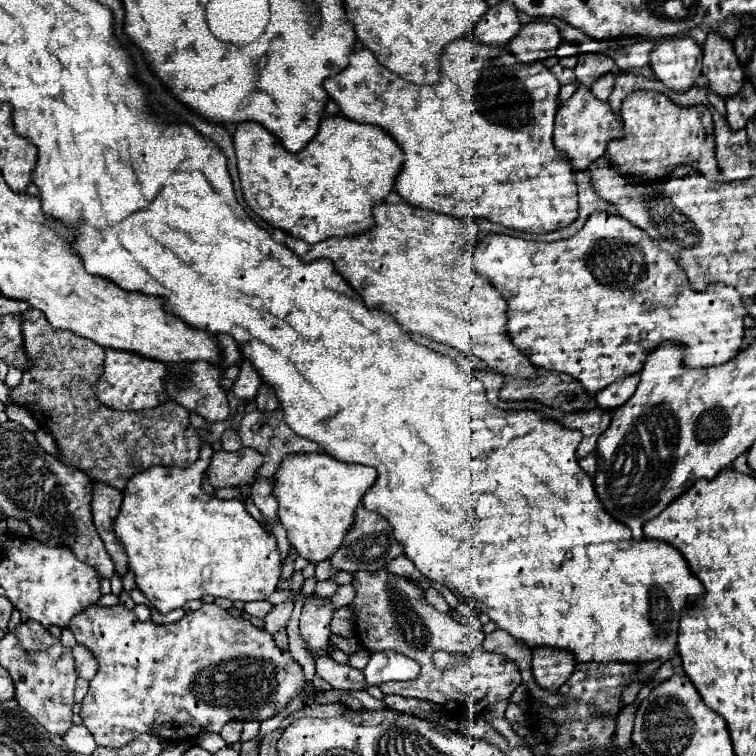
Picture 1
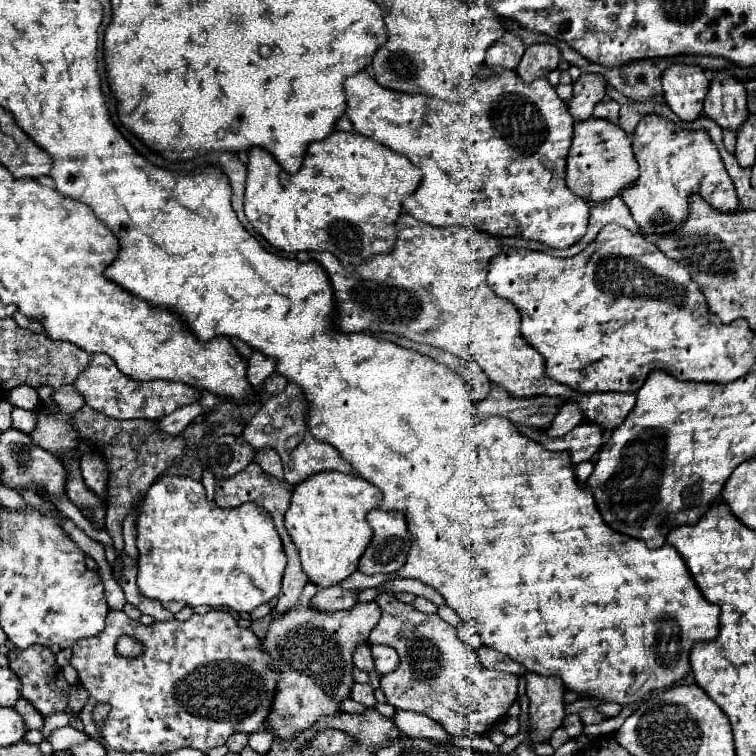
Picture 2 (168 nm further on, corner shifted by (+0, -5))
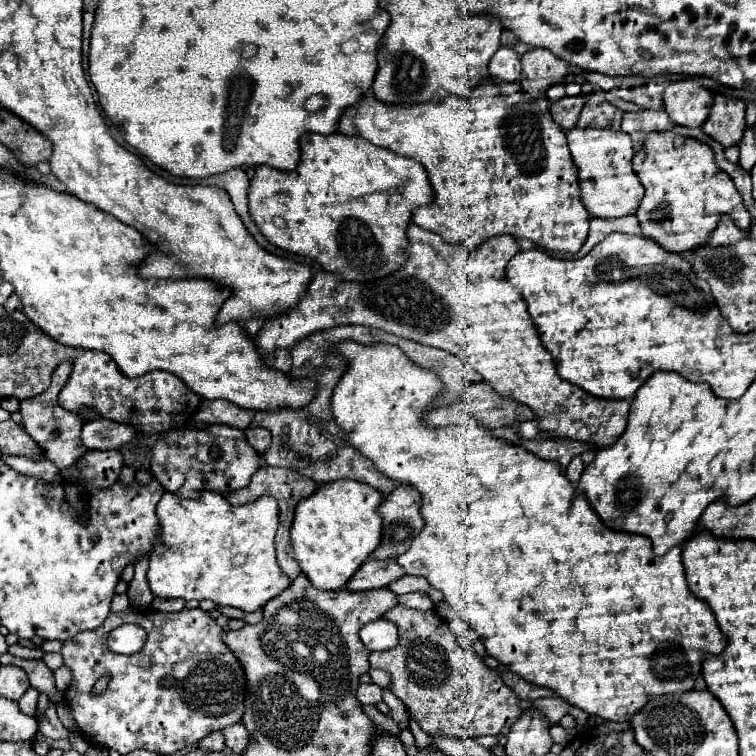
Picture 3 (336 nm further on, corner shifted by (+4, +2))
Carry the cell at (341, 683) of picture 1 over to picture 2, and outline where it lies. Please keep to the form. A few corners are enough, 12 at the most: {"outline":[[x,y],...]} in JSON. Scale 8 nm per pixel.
{"outline":[[355,683],[351,699],[365,707],[375,705],[373,687]]}

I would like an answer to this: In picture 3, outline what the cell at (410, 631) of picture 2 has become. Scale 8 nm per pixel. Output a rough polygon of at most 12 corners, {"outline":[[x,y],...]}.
{"outline":[[433,610],[370,667],[429,736],[497,736],[521,700]]}

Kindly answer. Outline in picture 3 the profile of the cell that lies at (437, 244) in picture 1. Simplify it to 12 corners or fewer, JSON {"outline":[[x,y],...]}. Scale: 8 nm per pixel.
{"outline":[[409,224],[371,284],[321,270],[261,354],[341,324],[447,350],[539,430],[615,444],[629,400],[561,380],[505,268]]}

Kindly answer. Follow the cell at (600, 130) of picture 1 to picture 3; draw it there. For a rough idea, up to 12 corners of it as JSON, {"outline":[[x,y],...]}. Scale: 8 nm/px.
{"outline":[[573,128],[583,204],[595,218],[637,212],[631,136]]}

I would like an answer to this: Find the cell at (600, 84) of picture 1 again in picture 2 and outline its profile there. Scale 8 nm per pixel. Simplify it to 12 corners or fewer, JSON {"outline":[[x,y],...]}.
{"outline":[[611,97],[595,105],[593,117],[617,123],[619,103]]}

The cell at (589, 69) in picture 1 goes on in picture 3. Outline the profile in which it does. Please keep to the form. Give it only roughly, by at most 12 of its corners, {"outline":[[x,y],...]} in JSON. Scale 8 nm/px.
{"outline":[[585,96],[551,104],[551,116],[563,130],[577,124]]}

